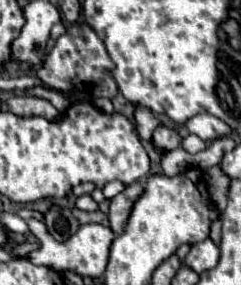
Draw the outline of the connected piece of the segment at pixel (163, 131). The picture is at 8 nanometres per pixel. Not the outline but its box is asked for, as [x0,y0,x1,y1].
[153,125,181,151]

